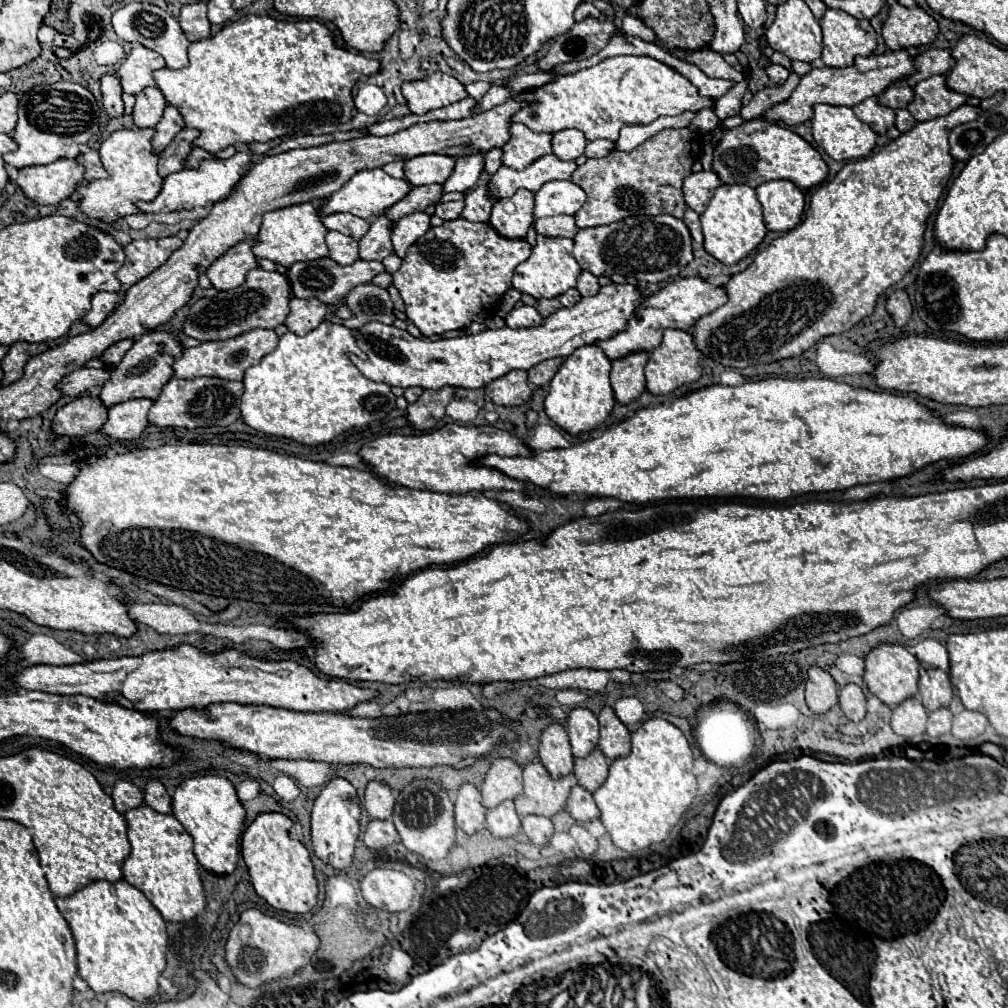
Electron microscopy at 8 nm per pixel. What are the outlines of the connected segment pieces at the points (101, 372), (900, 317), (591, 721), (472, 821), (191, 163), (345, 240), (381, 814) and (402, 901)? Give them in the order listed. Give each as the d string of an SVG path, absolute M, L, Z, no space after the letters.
M80 368L66 376L60 382L60 388L64 390L66 396L80 396L82 392L88 392L92 388L102 386L106 380L110 380L110 370L108 368Z
M894 290L888 296L886 310L894 318L896 326L904 326L910 320L910 316L912 316L912 304L910 304L910 298L908 298L906 290Z
M574 708L566 722L574 756L586 756L598 748L598 718L588 708Z
M462 784L454 802L454 814L456 814L456 824L460 830L466 834L474 834L484 828L486 820L486 806L482 804L480 790L474 784Z
M194 148L194 150L192 150L192 154L188 156L188 160L184 162L184 166L188 166L188 168L196 168L196 164L198 164L202 158L216 158L216 156L208 154L208 152L206 152L206 150L202 150L202 148Z
M328 232L326 244L330 250L328 256L338 264L346 266L358 260L358 242L352 236L346 236L342 232Z
M380 780L368 782L366 794L364 794L364 806L366 806L366 810L372 818L390 820L392 808L394 808L392 788L386 782L380 782Z
M382 866L370 870L362 878L360 890L370 906L388 912L402 912L412 902L414 882L404 872Z

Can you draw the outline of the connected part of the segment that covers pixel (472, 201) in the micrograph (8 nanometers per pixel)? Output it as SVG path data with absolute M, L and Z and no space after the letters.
M476 186L476 188L468 190L466 198L464 198L466 208L462 212L462 218L472 220L472 222L488 222L490 210L492 210L494 202L498 200L498 198L492 198L488 192L490 192L488 186Z

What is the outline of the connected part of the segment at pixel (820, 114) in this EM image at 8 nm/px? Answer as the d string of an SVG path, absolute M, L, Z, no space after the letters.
M816 104L814 106L814 118L812 118L812 134L816 144L834 160L860 160L866 158L878 140L878 134L862 122L852 108L848 106L828 106L828 104Z

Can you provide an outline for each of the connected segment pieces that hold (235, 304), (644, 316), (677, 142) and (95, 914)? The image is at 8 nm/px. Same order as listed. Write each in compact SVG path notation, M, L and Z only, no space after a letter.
M254 268L252 272L248 272L246 282L242 286L232 288L232 290L222 290L222 292L218 292L212 298L196 300L196 304L190 308L188 320L184 322L182 330L184 330L186 336L198 338L202 342L208 342L208 340L226 340L228 336L238 336L240 332L246 332L248 328L276 328L290 314L290 306L288 306L290 298L292 298L292 288L290 288L290 282L288 282L288 278L284 274L266 272L262 268Z
M698 276L680 278L676 282L670 282L666 288L658 290L656 294L648 296L636 310L636 322L630 322L624 332L616 334L606 342L596 342L596 346L600 346L610 360L614 360L616 356L624 356L624 352L632 352L632 348L644 348L646 352L652 352L654 348L660 346L662 332L666 328L690 330L698 322L698 318L710 314L712 310L724 306L726 302L728 302L728 294L724 286L710 284L708 280Z
M688 128L662 130L632 152L612 150L604 158L592 158L578 166L572 174L572 182L588 194L586 204L576 212L578 228L612 224L632 214L670 214L682 218L686 208L682 180L692 172L692 164L698 160L700 140L700 134Z
M124 878L116 882L96 880L66 898L56 898L56 906L72 928L76 952L78 952L78 974L88 982L94 992L120 992L136 1002L152 998L158 990L158 978L166 966L168 932L166 920L152 906L152 902Z

